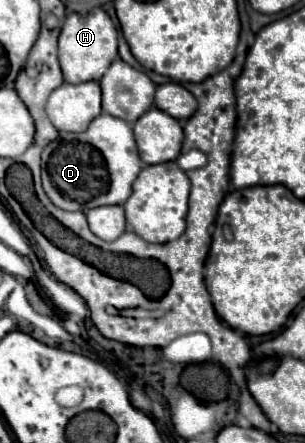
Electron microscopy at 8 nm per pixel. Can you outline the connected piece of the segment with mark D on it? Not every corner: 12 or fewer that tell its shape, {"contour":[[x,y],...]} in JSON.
{"contour":[[101,113],[43,151],[63,211],[123,205],[143,163],[131,123]]}

